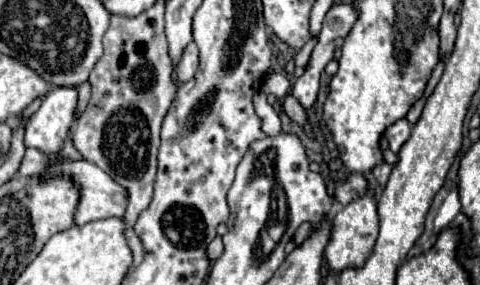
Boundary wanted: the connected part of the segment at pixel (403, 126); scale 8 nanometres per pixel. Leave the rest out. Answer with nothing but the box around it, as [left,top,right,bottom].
[383,118,411,152]

